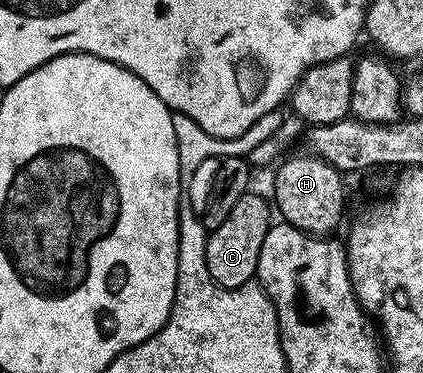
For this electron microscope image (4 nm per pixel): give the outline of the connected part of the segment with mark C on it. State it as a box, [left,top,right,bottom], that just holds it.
[207,191,273,289]

